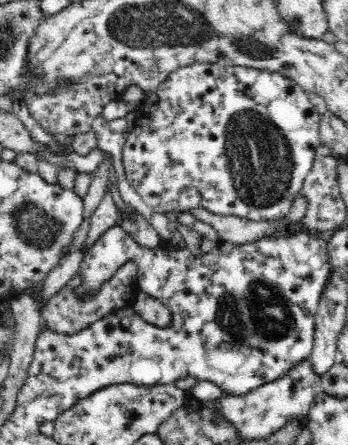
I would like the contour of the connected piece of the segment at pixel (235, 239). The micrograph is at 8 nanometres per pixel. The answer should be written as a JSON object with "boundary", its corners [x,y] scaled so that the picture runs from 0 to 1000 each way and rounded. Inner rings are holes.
{"boundary":[[[868,436],[842,454],[833,481],[799,497],[727,497],[681,485],[632,485],[586,467],[552,470],[569,499],[612,512],[638,544],[670,548],[730,546],[761,533],[799,533],[859,510],[859,499],[882,474],[882,440]]]}

